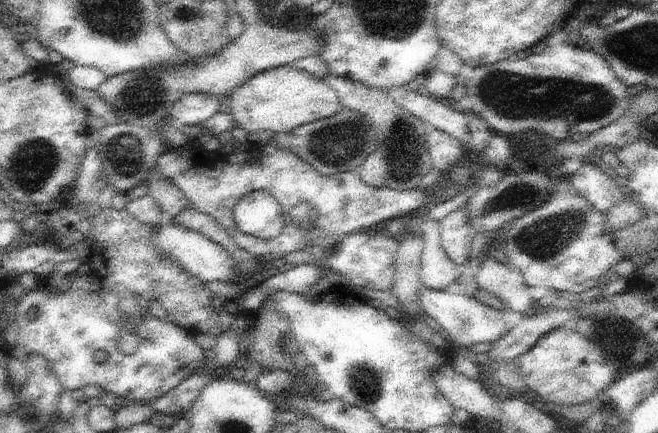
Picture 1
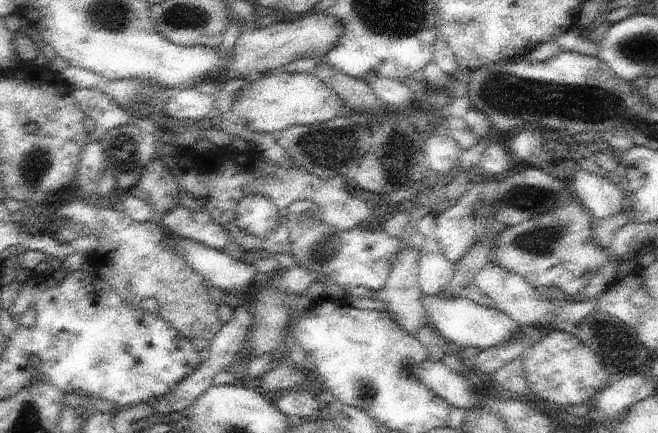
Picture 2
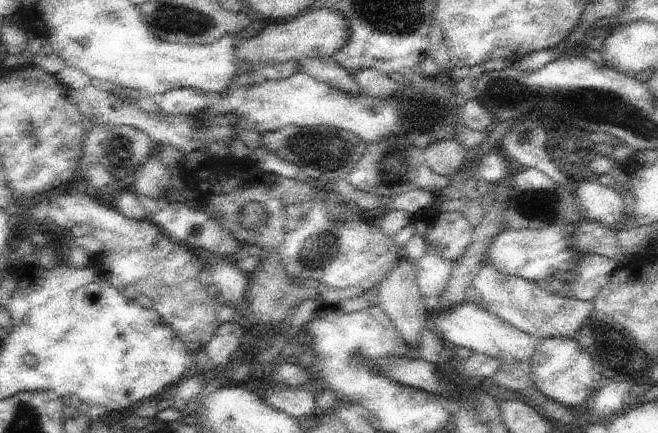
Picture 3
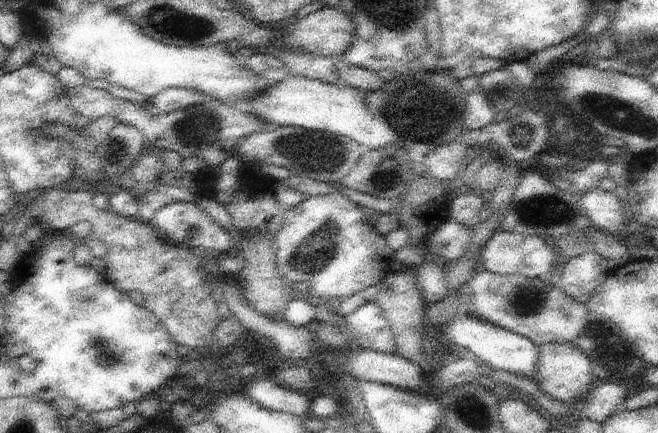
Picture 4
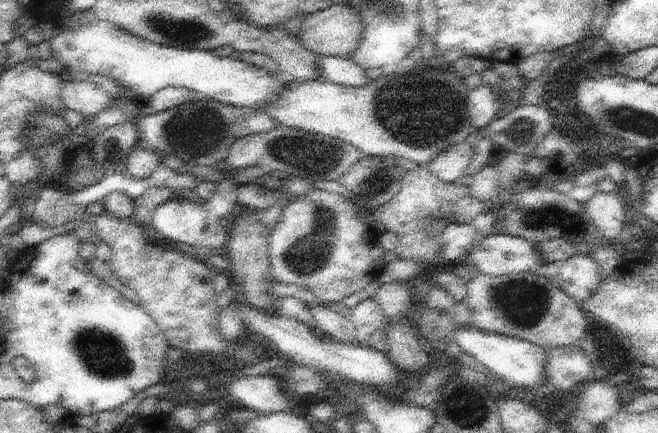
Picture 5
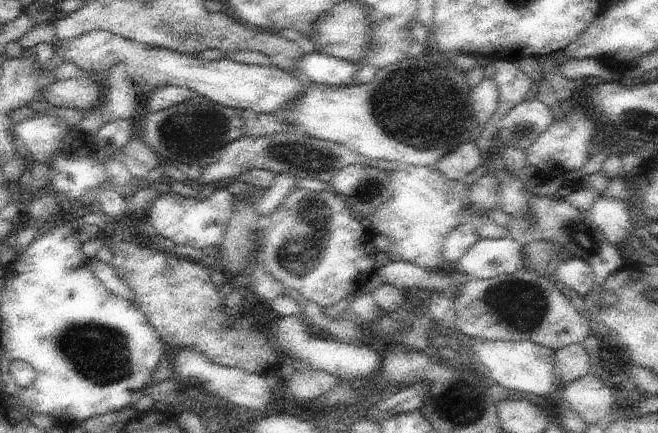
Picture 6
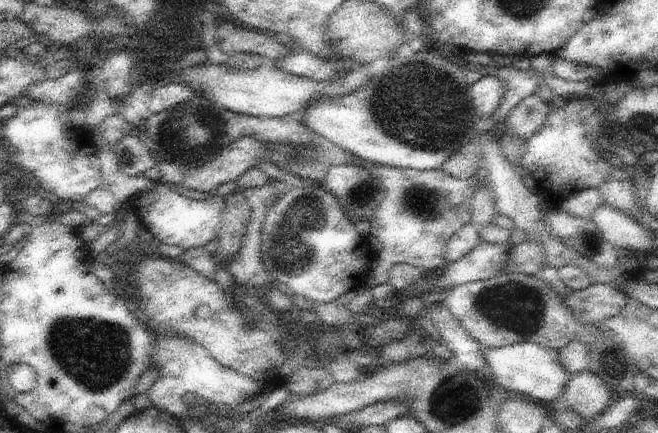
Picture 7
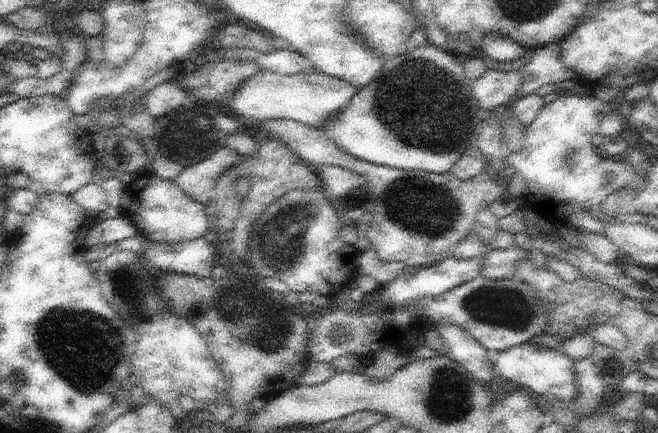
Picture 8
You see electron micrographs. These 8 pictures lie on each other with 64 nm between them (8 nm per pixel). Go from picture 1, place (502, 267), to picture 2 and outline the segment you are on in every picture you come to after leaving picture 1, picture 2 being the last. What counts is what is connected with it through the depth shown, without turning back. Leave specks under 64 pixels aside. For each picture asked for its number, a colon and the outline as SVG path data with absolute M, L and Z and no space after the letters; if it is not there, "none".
2: M487 262L473 278L471 288L477 288L483 292L487 298L491 298L491 304L495 306L493 310L499 310L507 318L511 318L521 330L523 328L537 328L537 330L561 330L561 324L573 324L577 326L583 318L593 314L595 310L595 300L585 300L585 302L575 302L575 300L547 300L541 290L533 288L527 284L519 274L511 274L505 268L499 268L495 262Z

